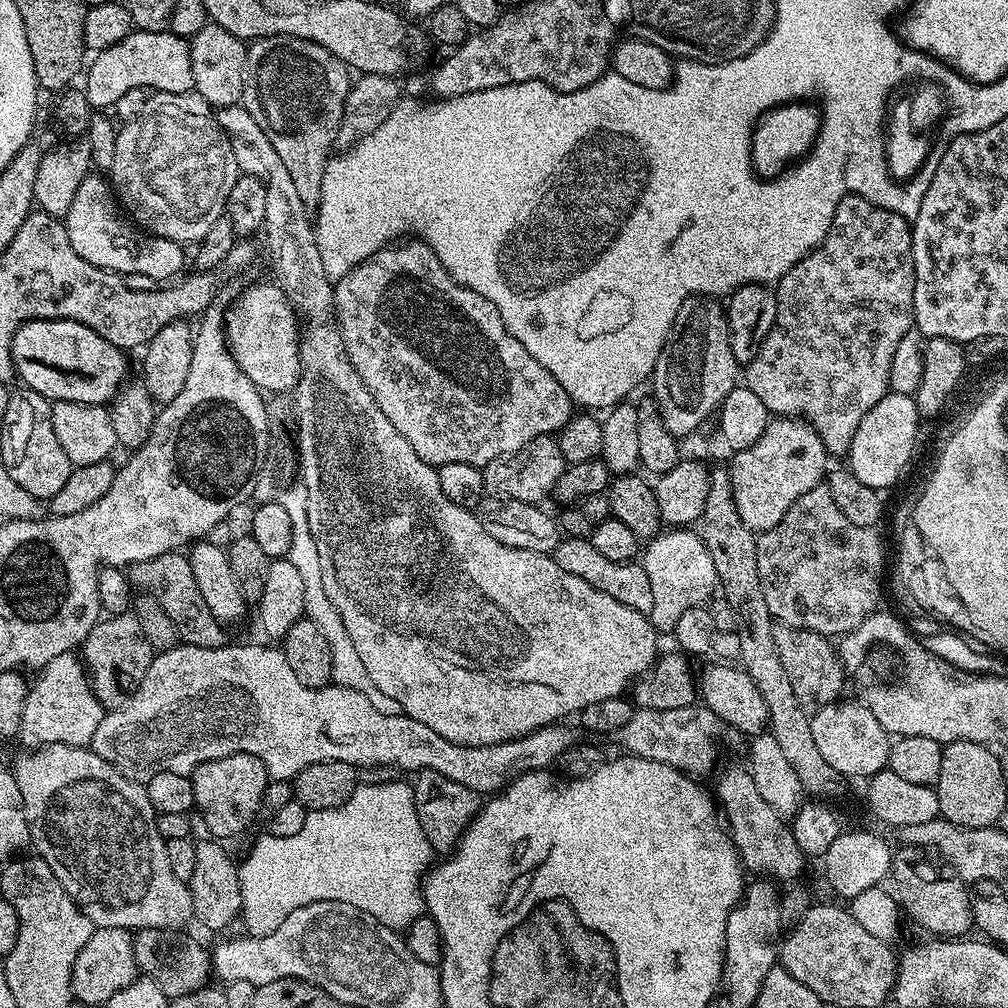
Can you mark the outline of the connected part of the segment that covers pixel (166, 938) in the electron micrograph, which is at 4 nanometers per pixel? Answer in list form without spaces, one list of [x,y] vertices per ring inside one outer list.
[[[142,928],[133,935],[134,942],[134,962],[137,969],[147,979],[152,980],[162,990],[162,994],[168,997],[185,996],[191,992],[196,992],[199,988],[205,987],[210,980],[210,952],[203,948],[192,936],[183,936],[185,933],[171,928]]]

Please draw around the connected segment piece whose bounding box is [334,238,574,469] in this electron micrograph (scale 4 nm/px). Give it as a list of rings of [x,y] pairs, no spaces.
[[[408,238],[403,242],[393,242],[380,248],[373,256],[354,266],[354,270],[346,273],[341,280],[335,281],[334,287],[336,327],[340,329],[346,354],[358,378],[362,380],[366,390],[370,390],[374,402],[378,402],[378,410],[382,410],[382,414],[390,418],[394,430],[398,430],[398,434],[402,434],[402,438],[406,438],[406,442],[414,446],[414,454],[418,454],[418,458],[422,458],[426,463],[439,466],[446,462],[466,462],[470,466],[483,469],[484,465],[494,462],[494,458],[509,456],[512,452],[522,450],[522,446],[534,442],[534,438],[559,433],[572,419],[574,405],[566,390],[562,390],[562,386],[550,374],[550,370],[546,370],[546,366],[542,366],[542,362],[538,362],[538,358],[534,358],[534,354],[530,354],[530,350],[526,350],[526,346],[522,346],[522,342],[518,342],[518,338],[514,338],[514,334],[506,330],[498,306],[494,306],[494,302],[486,302],[482,294],[458,283],[446,270],[446,266],[438,262],[438,254],[434,254],[434,250],[430,250],[430,246],[423,240]]]

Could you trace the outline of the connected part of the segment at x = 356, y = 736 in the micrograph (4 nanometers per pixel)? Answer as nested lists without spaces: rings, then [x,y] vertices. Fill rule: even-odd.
[[[180,642],[175,647],[157,651],[152,658],[152,668],[146,670],[146,678],[142,678],[142,686],[138,686],[135,694],[120,708],[105,711],[98,730],[94,730],[94,738],[90,745],[92,751],[98,754],[98,758],[110,762],[110,766],[114,766],[126,778],[137,782],[147,782],[150,778],[154,778],[154,774],[159,772],[191,776],[192,771],[202,762],[226,758],[230,754],[241,752],[242,754],[257,756],[262,762],[262,766],[266,766],[268,775],[273,780],[291,781],[302,770],[306,770],[306,766],[314,766],[318,762],[341,760],[347,764],[353,764],[357,770],[376,770],[379,768],[393,770],[392,768],[401,768],[402,771],[409,772],[409,774],[437,772],[438,774],[446,774],[446,778],[450,778],[453,782],[458,782],[462,786],[470,786],[470,790],[475,792],[495,794],[500,789],[505,788],[509,780],[520,776],[524,772],[551,769],[559,761],[562,750],[566,750],[574,742],[574,736],[572,736],[571,730],[567,728],[567,723],[557,722],[548,725],[546,728],[539,728],[537,732],[531,732],[525,736],[520,736],[516,740],[507,740],[501,744],[491,744],[490,746],[455,744],[446,738],[442,738],[442,734],[430,730],[430,726],[422,726],[422,722],[418,722],[414,718],[397,714],[395,711],[379,712],[374,706],[374,702],[370,702],[370,698],[366,698],[366,694],[362,694],[353,688],[341,688],[339,686],[311,688],[310,686],[302,686],[302,682],[298,682],[294,670],[290,670],[290,662],[286,662],[286,654],[283,650],[276,646],[269,646],[267,643],[264,644],[232,644],[232,642],[226,642],[220,648],[207,648],[206,646],[194,646],[193,644]]]

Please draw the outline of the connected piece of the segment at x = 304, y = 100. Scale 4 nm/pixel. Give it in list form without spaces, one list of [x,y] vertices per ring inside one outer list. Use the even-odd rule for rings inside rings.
[[[267,36],[251,41],[247,49],[242,106],[250,118],[262,126],[266,138],[270,138],[274,151],[282,158],[294,187],[298,189],[298,195],[302,197],[302,206],[315,210],[320,207],[322,198],[322,174],[333,155],[336,135],[344,120],[348,89],[354,83],[353,77],[348,77],[350,69],[320,44],[293,36]]]

